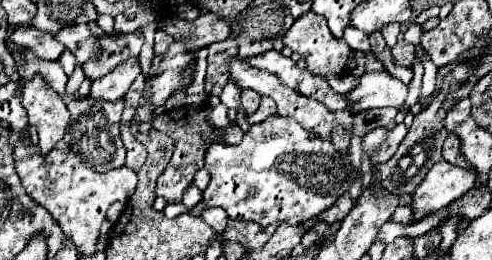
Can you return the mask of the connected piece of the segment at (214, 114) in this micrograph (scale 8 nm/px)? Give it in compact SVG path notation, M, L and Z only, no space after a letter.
M219 104L215 109L211 109L209 112L208 120L216 127L226 127L233 123L227 116L228 109Z

